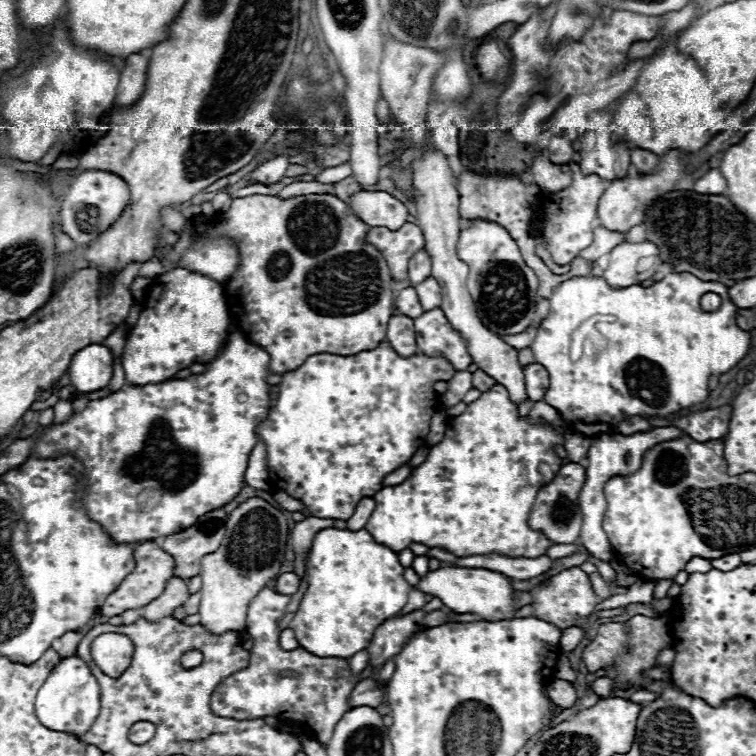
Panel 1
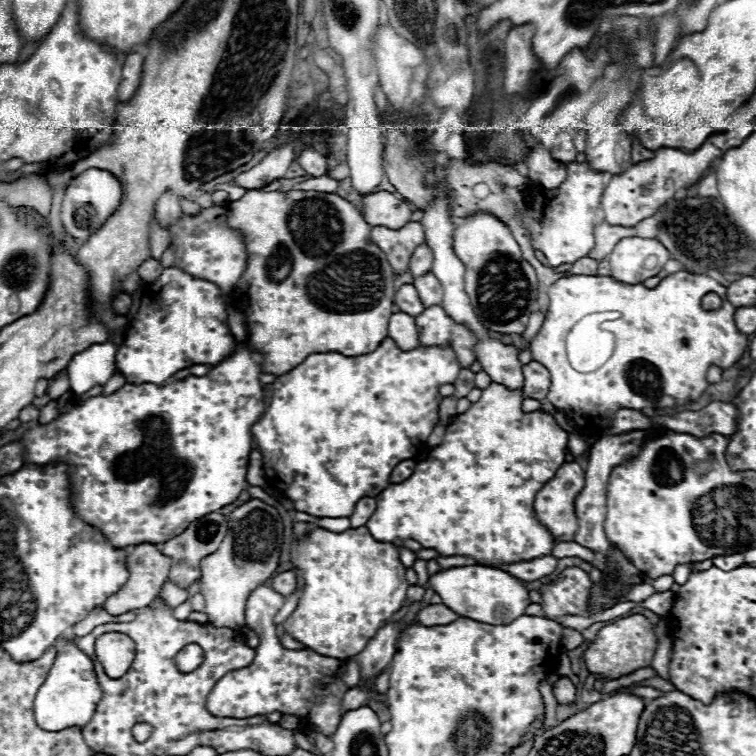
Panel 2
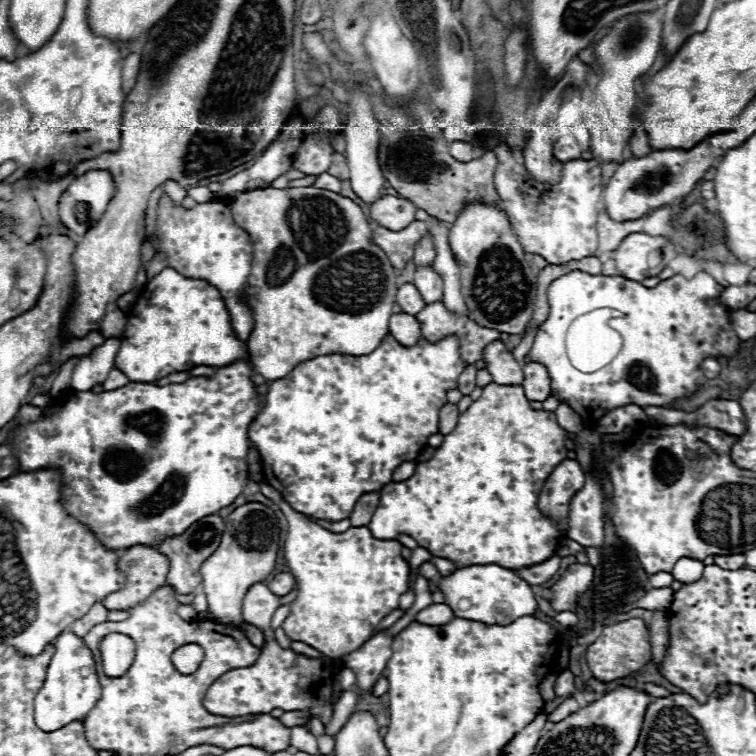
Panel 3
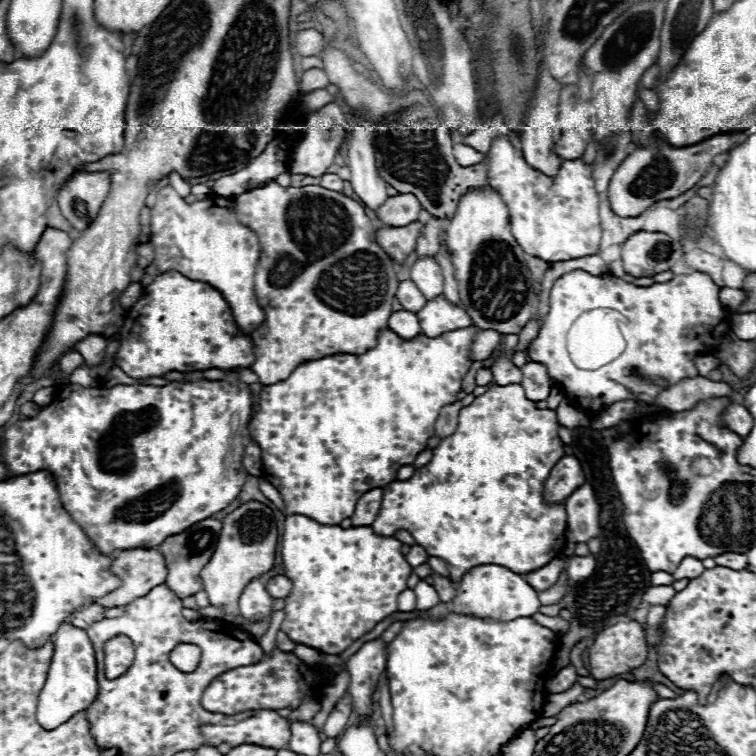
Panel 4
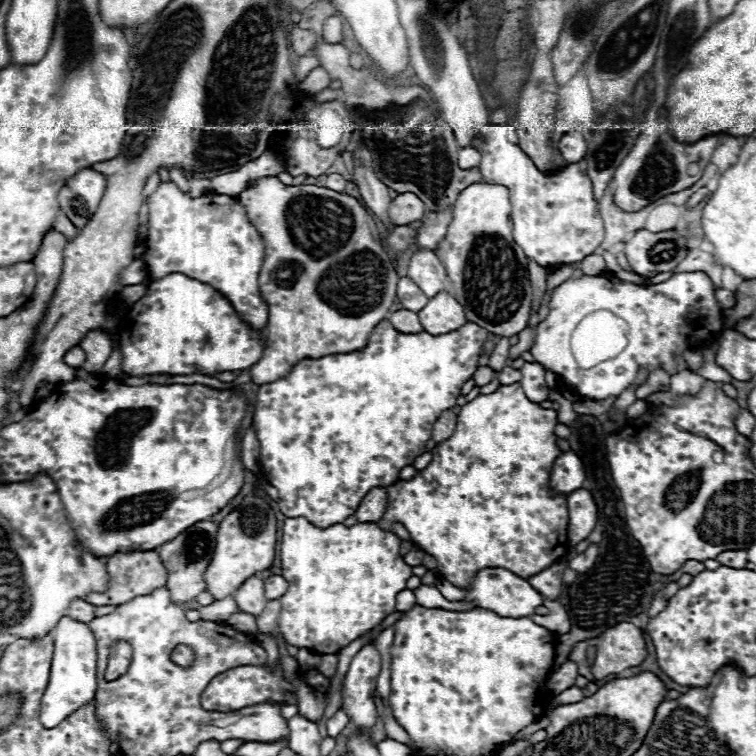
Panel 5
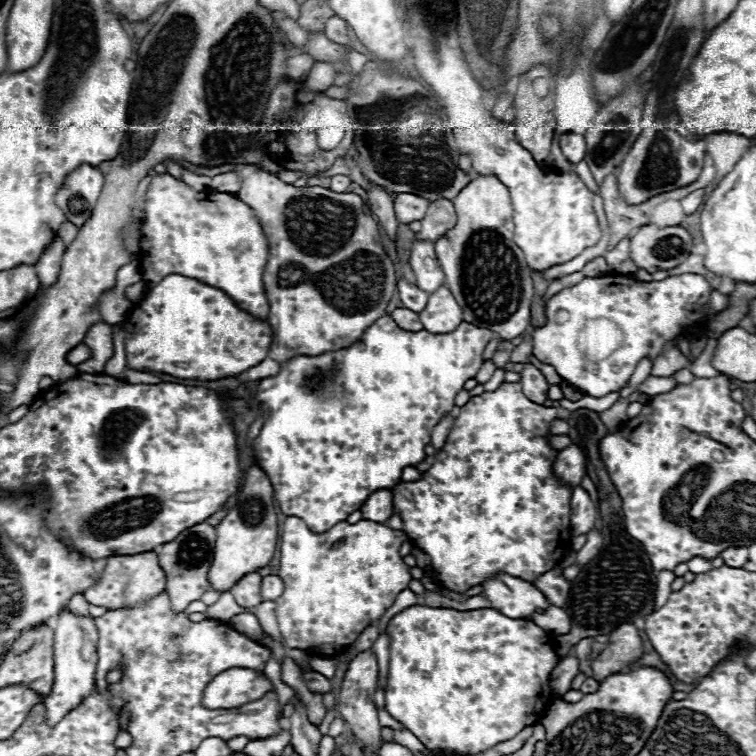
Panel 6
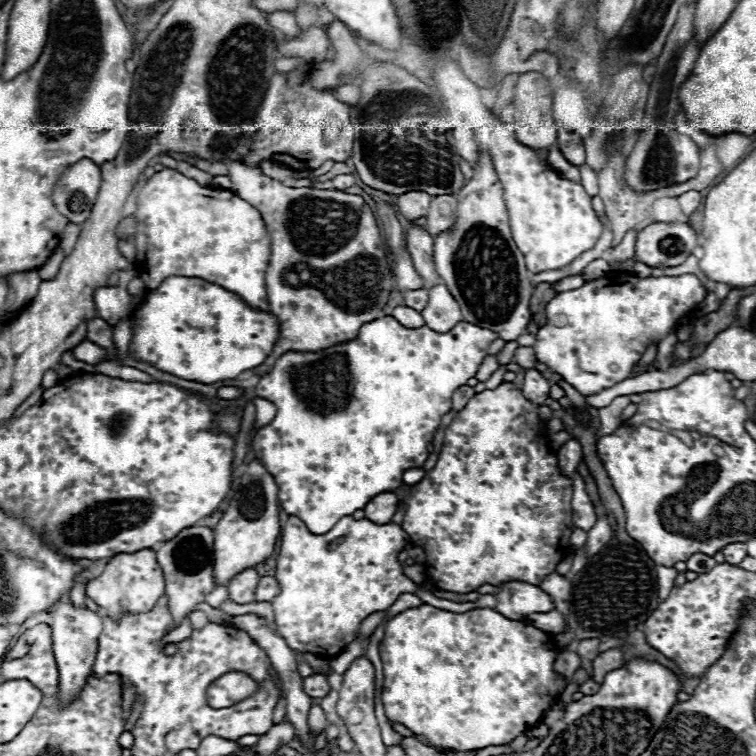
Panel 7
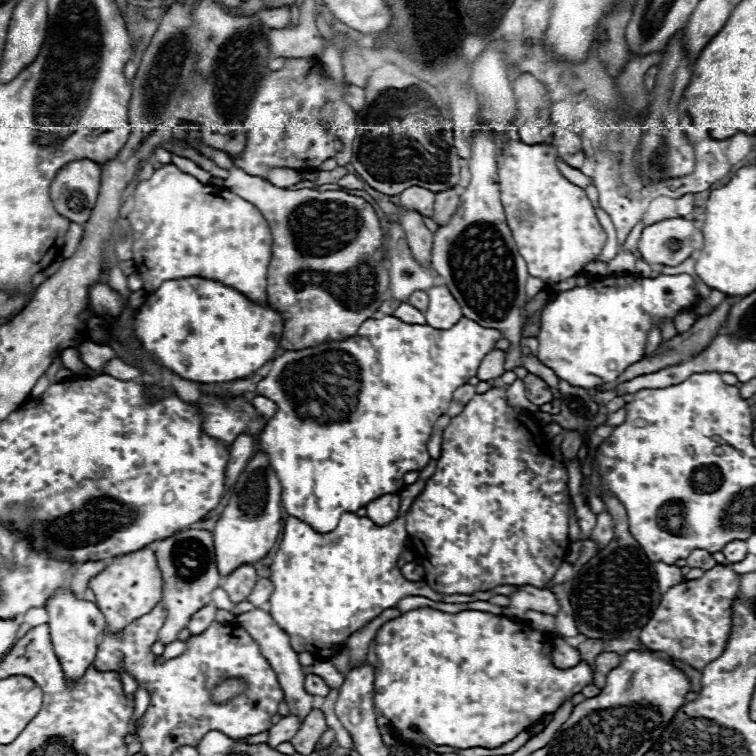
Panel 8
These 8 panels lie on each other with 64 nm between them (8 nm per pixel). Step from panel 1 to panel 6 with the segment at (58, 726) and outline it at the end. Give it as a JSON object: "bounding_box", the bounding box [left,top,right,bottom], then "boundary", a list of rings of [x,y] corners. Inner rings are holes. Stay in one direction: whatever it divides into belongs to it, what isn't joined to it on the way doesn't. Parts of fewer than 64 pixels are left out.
{"bounding_box":[42,610,98,724],"boundary":[[[68,610],[60,612],[54,626],[54,686],[52,692],[42,698],[46,706],[46,724],[58,724],[72,708],[76,708],[84,698],[88,698],[94,690],[94,672],[96,672],[96,644],[98,630],[94,626],[94,618],[74,616]]]}

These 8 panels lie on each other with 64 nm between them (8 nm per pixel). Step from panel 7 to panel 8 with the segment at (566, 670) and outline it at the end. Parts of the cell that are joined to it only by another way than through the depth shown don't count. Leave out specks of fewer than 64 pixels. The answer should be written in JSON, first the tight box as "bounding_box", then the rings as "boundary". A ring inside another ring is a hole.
{"bounding_box":[552,638,580,670],"boundary":[[[556,638],[554,648],[552,648],[552,662],[560,670],[568,670],[568,668],[574,668],[576,664],[580,664],[580,654],[568,642],[564,642],[562,638]]]}

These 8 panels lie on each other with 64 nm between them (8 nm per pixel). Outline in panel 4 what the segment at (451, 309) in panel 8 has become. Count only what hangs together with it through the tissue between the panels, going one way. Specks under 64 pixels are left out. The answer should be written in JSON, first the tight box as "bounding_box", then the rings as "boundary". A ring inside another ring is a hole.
{"bounding_box":[418,296,474,338],"boundary":[[[438,296],[426,302],[426,306],[418,312],[418,320],[420,320],[422,332],[430,338],[436,338],[444,332],[474,326],[468,314],[464,312],[464,308],[450,304],[444,296]]]}

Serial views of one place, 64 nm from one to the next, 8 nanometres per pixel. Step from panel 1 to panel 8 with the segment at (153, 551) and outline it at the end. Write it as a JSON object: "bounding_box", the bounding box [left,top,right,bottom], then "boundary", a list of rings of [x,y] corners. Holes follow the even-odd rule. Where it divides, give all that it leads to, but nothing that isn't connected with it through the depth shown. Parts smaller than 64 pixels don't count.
{"bounding_box":[90,548,162,632],"boundary":[[[144,548],[124,556],[116,556],[100,574],[90,580],[90,588],[96,594],[96,606],[106,616],[106,630],[118,632],[136,618],[148,614],[162,598],[162,576],[152,550]]]}

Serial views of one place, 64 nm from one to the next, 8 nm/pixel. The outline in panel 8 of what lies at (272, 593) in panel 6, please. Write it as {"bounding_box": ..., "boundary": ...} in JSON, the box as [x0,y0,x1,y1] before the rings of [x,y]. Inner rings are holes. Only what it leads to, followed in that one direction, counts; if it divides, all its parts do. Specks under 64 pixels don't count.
{"bounding_box":[248,578,274,606],"boundary":[[[260,578],[252,590],[252,594],[248,596],[248,602],[252,602],[254,606],[264,606],[264,602],[270,600],[274,592],[274,584],[268,578]]]}

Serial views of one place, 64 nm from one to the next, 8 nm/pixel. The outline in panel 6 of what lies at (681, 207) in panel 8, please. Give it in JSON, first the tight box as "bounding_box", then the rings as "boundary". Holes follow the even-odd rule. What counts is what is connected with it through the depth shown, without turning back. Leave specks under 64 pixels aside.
{"bounding_box":[682,190,704,214],"boundary":[[[696,190],[692,194],[688,194],[684,200],[682,200],[682,208],[686,214],[692,214],[700,204],[702,204],[702,198],[704,198],[704,190]]]}

